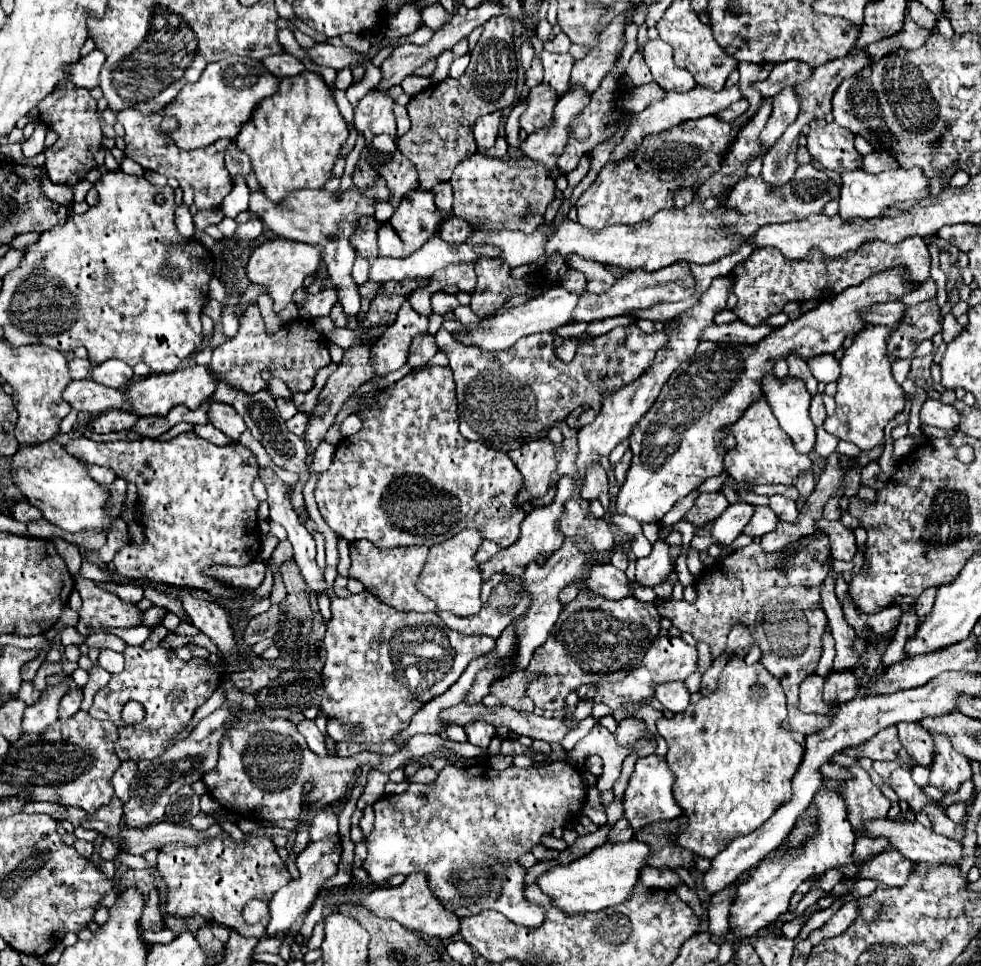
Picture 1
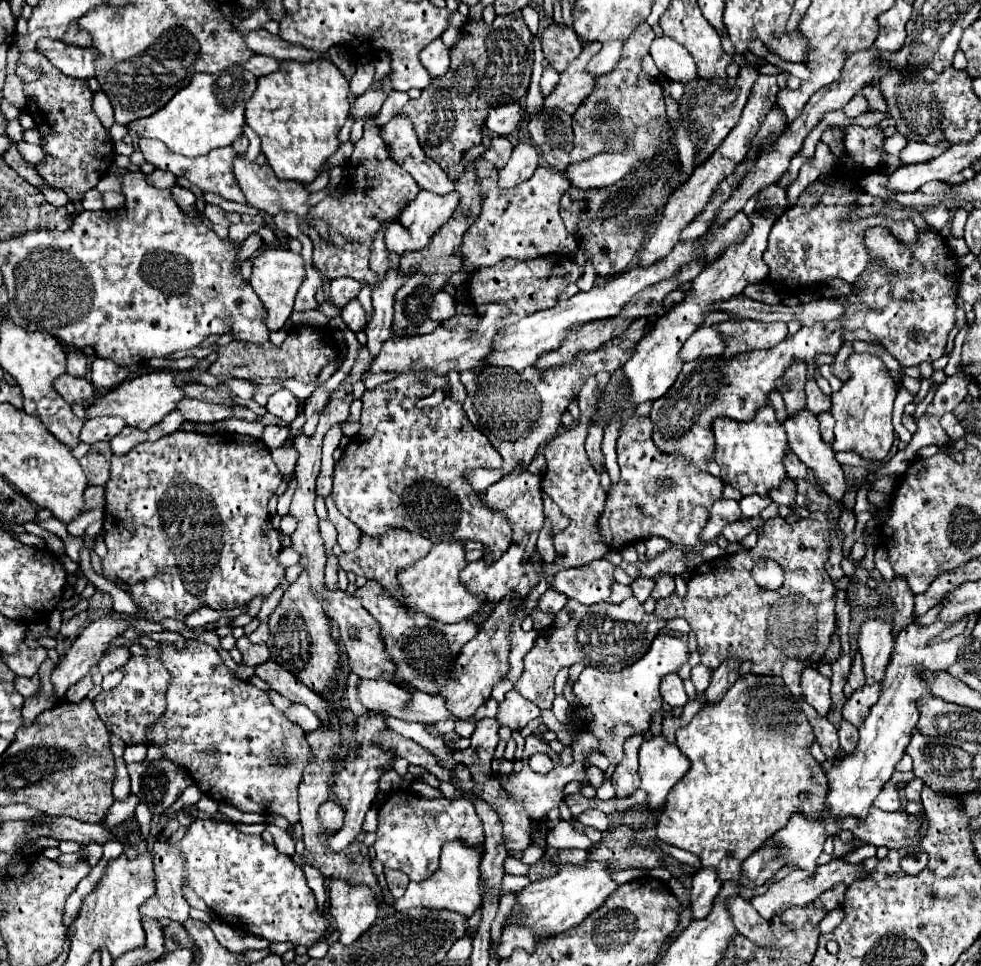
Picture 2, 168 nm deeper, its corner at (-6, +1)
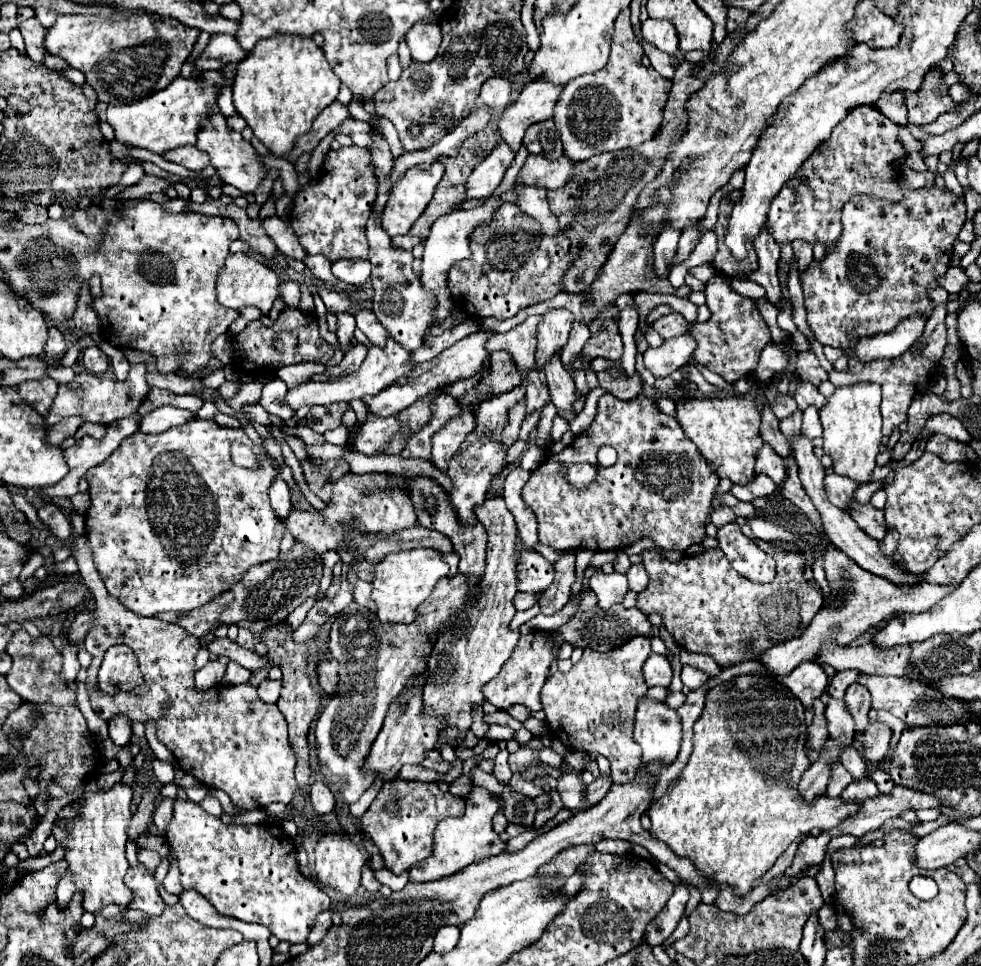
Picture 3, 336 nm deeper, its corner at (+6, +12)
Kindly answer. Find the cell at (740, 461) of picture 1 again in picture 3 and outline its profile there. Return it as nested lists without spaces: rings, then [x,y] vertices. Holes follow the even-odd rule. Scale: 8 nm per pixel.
[[[736,396],[682,400],[676,402],[676,420],[718,478],[730,478],[734,484],[748,484],[754,478],[756,452],[762,444],[762,438],[758,436],[760,414],[756,412],[754,402]]]

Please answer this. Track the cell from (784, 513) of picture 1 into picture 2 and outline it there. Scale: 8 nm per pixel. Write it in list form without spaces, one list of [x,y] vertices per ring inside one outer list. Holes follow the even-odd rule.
[[[786,479],[784,485],[776,491],[770,491],[768,495],[776,505],[792,505],[794,499],[796,499],[796,485],[792,479]]]

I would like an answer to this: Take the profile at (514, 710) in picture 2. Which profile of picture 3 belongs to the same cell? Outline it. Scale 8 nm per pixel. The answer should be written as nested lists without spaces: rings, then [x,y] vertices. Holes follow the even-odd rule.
[[[498,710],[494,714],[486,714],[484,722],[486,724],[502,724],[502,726],[508,726],[512,730],[520,730],[522,728],[522,724],[518,720],[514,720],[506,710]]]

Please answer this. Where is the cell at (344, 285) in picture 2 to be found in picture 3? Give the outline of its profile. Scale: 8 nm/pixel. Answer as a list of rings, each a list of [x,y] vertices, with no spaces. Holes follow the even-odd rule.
[[[356,258],[356,260],[336,260],[332,264],[332,274],[346,284],[362,286],[370,278],[370,264],[368,264],[368,260],[360,260],[360,258]]]

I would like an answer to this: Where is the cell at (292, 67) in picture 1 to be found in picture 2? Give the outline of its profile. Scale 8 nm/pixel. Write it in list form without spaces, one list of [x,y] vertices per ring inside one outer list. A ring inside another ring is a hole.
[[[254,55],[248,63],[242,65],[244,69],[252,71],[256,77],[262,77],[262,75],[268,75],[268,73],[274,73],[280,69],[280,61],[278,59],[272,59],[268,55]]]

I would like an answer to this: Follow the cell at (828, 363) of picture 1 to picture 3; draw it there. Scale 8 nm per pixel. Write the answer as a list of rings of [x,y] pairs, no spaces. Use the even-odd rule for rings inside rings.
[[[916,312],[916,316],[910,316],[904,320],[904,324],[898,324],[896,332],[888,332],[888,336],[872,336],[868,340],[860,340],[856,344],[856,356],[860,360],[884,360],[884,358],[896,358],[904,354],[924,332],[926,316],[922,312]]]

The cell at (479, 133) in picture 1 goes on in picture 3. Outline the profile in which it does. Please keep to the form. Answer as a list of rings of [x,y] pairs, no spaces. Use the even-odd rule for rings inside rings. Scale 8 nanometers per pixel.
[[[492,76],[490,80],[486,80],[482,84],[482,92],[480,98],[482,102],[492,108],[496,114],[500,114],[508,104],[510,104],[510,80],[502,78],[502,76]]]

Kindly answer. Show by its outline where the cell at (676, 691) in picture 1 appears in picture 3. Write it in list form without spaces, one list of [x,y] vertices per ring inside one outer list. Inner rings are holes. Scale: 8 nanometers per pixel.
[[[652,652],[648,656],[648,660],[644,662],[644,680],[646,684],[652,688],[652,686],[670,686],[672,682],[672,666],[670,666],[670,660],[662,654],[656,654]]]

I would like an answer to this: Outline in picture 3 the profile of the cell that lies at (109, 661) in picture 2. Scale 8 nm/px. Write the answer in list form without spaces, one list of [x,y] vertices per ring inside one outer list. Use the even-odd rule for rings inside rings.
[[[78,536],[68,544],[68,548],[78,562],[84,584],[92,590],[96,600],[94,624],[84,638],[84,648],[92,654],[86,678],[92,710],[104,720],[110,720],[116,714],[140,722],[152,718],[158,728],[158,740],[174,754],[180,768],[186,774],[196,776],[202,784],[224,790],[236,808],[260,810],[272,802],[288,804],[296,792],[296,756],[288,740],[286,720],[278,706],[262,702],[256,688],[250,684],[214,686],[206,692],[194,690],[194,656],[198,652],[198,638],[186,636],[184,628],[178,624],[136,616],[110,596],[94,568],[86,536]],[[116,644],[126,644],[134,650],[144,682],[130,692],[106,694],[98,686],[98,670],[106,648]],[[166,702],[170,702],[168,714],[160,716]]]

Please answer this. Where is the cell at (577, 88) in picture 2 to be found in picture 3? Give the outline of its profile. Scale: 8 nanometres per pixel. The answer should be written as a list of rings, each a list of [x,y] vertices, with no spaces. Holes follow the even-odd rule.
[[[534,80],[532,84],[526,84],[498,120],[500,140],[506,142],[512,152],[518,152],[526,128],[534,122],[552,118],[552,108],[560,92],[562,86],[546,84],[546,80]]]

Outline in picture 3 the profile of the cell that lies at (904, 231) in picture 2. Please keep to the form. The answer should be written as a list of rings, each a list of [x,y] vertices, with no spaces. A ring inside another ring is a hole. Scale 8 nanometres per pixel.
[[[876,106],[852,108],[848,116],[836,124],[832,136],[804,160],[796,176],[788,180],[772,200],[766,224],[778,244],[802,238],[810,244],[822,242],[824,246],[834,246],[842,232],[842,206],[852,194],[872,194],[892,202],[902,200],[896,162],[906,156],[906,150],[898,140],[898,130],[900,126],[880,114]]]

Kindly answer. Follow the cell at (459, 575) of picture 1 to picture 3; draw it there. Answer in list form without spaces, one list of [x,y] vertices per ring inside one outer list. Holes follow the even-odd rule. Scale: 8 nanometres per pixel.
[[[416,548],[408,552],[388,554],[374,568],[372,600],[376,602],[376,614],[386,624],[410,624],[416,616],[416,608],[430,596],[436,582],[448,574],[448,564],[442,562],[442,554],[430,548]]]

